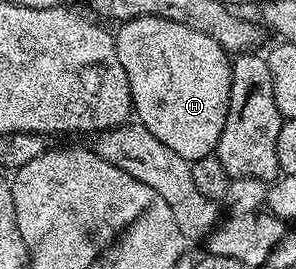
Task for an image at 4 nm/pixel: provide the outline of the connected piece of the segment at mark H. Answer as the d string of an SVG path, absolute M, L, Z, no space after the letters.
M143 16L123 21L115 29L118 62L126 70L134 116L170 146L174 154L194 161L216 151L230 102L232 60L214 38L166 18Z

